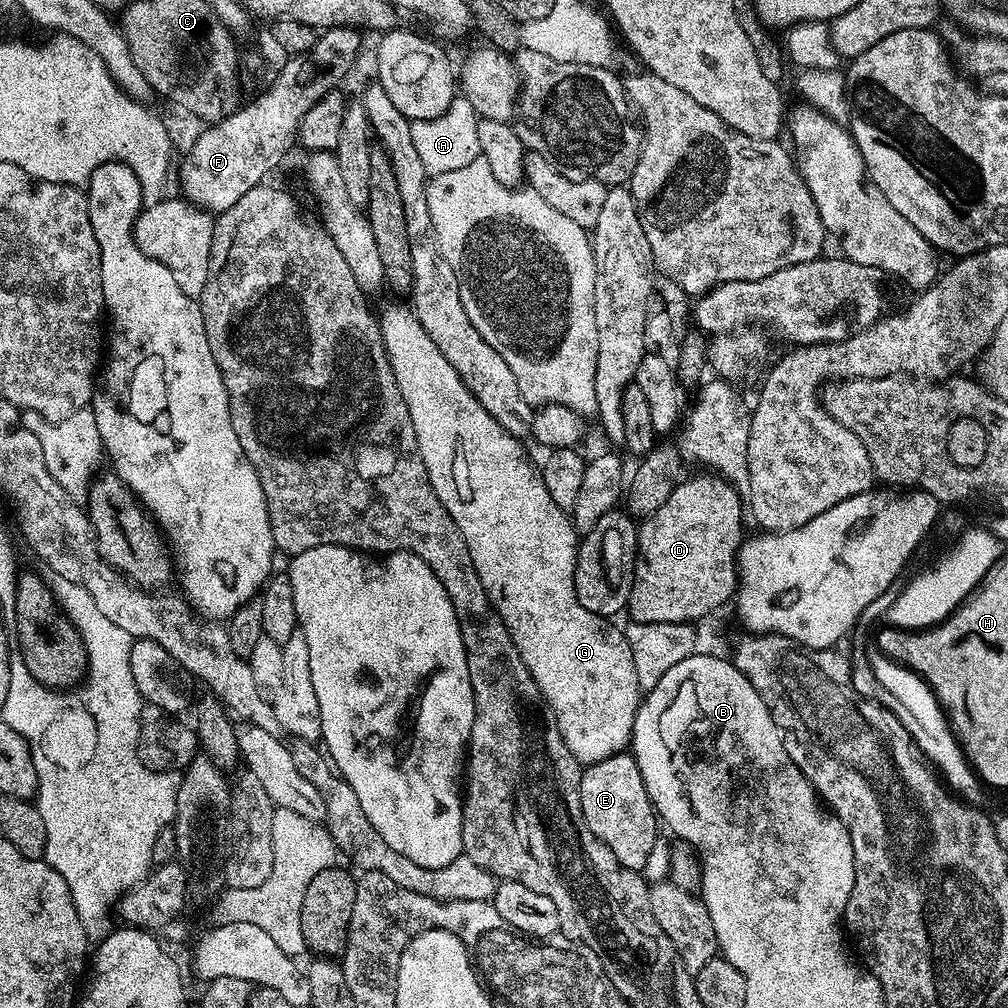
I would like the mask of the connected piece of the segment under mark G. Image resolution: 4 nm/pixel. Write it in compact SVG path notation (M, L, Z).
M392 304L384 313L379 313L378 323L388 361L394 370L398 390L402 394L402 402L406 402L406 410L410 414L410 422L414 426L414 438L418 442L418 450L420 457L424 460L432 492L438 494L438 502L442 502L442 506L446 506L450 518L454 518L454 522L470 550L470 562L474 562L474 570L486 590L488 600L496 607L496 612L502 618L514 646L518 646L518 654L522 654L522 662L526 662L526 670L530 670L534 682L538 682L538 690L544 695L544 703L548 711L551 712L552 719L555 720L570 754L574 754L574 758L580 761L581 765L587 766L594 762L602 762L602 758L610 758L614 754L625 751L632 743L634 718L636 711L640 709L642 699L642 693L638 686L638 674L634 670L632 644L624 637L623 627L615 628L612 625L615 623L609 617L594 614L590 610L586 610L586 606L582 606L582 602L578 602L576 597L578 533L571 515L565 509L557 506L554 503L554 498L550 498L550 490L546 490L546 482L541 469L537 465L535 468L527 460L528 452L520 445L523 444L521 437L512 436L506 430L502 430L502 426L498 426L498 422L494 422L494 418L490 418L490 414L486 414L486 406L482 406L482 402L478 402L478 398L474 398L474 394L468 389L466 382L462 382L458 370L454 370L454 366L450 366L450 362L446 362L446 354L442 354L442 350L438 350L438 346L434 346L434 338L430 338L430 334L426 334L426 330L422 330L422 322L418 322L416 313L412 311L411 307L404 305L403 308L400 304Z

